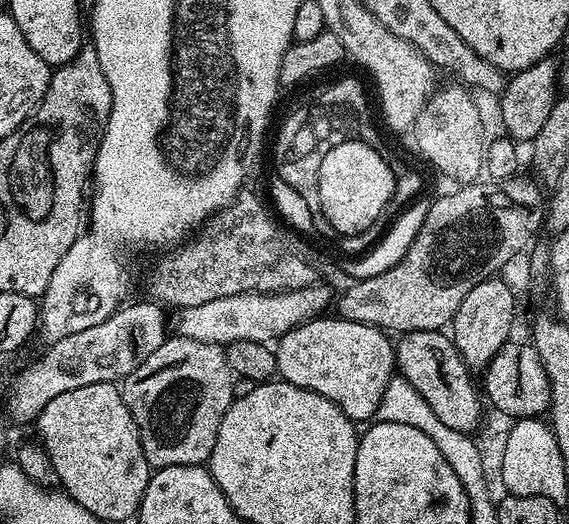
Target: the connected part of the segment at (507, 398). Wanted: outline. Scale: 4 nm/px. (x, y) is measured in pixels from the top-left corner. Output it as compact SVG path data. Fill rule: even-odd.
M509 342L494 354L494 358L483 369L484 384L482 380L482 392L488 400L504 416L512 416L516 420L528 417L543 417L552 404L550 398L550 378L546 376L546 370L538 358L535 348L531 343L515 344Z

